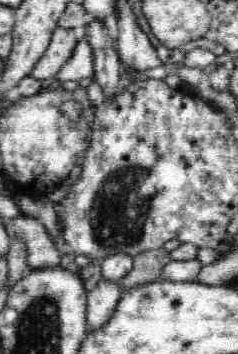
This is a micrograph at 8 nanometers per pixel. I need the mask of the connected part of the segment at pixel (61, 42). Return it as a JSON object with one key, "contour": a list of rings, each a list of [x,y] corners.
{"contour":[[[58,27],[51,37],[47,51],[31,71],[31,76],[39,80],[55,77],[60,68],[71,59],[78,43],[73,29]]]}

